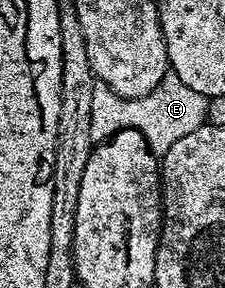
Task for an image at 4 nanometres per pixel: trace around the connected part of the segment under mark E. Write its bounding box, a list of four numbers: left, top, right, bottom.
[89,75,208,159]

